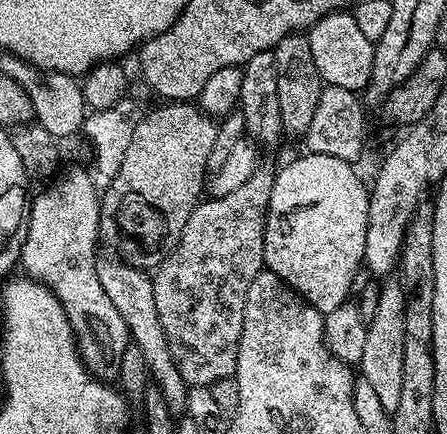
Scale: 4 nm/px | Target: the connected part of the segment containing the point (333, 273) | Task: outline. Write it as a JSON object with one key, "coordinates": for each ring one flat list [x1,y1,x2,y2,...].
{"coordinates":[[301,153,273,176,271,199,265,218,263,253,265,267,302,295,322,316,339,309,349,298,353,278,365,262,369,187,357,176,356,166,339,157]]}

